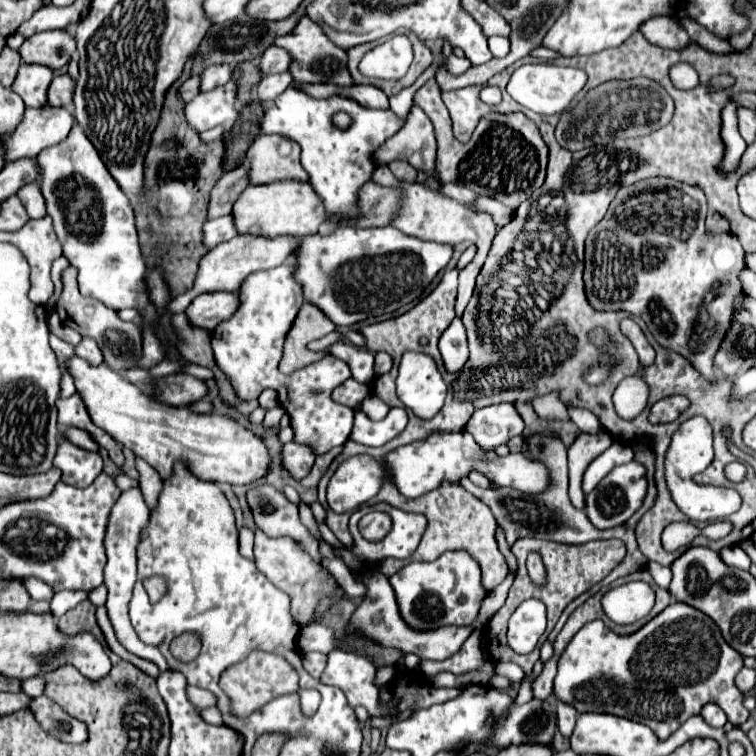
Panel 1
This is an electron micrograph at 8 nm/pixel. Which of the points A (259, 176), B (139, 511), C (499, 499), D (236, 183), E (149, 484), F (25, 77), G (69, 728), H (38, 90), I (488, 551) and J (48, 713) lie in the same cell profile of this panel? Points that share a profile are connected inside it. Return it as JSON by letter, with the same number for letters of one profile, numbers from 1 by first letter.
{"A":1,"B":2,"C":3,"D":4,"E":5,"F":6,"G":7,"H":6,"I":8,"J":7}

